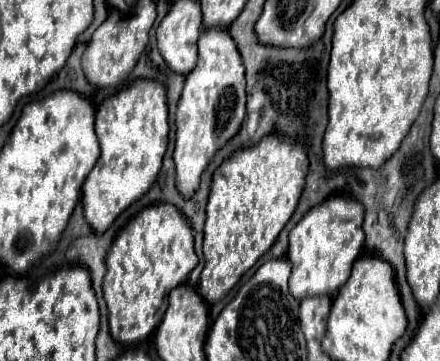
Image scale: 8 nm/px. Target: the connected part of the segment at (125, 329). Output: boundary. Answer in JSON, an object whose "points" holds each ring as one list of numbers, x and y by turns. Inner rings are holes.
{"points":[[157,202,147,206,143,212,139,212,115,238,111,244,107,256,105,256,105,280,103,280,103,296,109,308,109,334,119,344,133,344,145,340,149,334,153,334,165,314,167,308,167,296,169,292,183,284,189,276,189,272,197,266,197,256,193,248,193,230,189,222,183,218,183,214,173,206,165,202]]}

